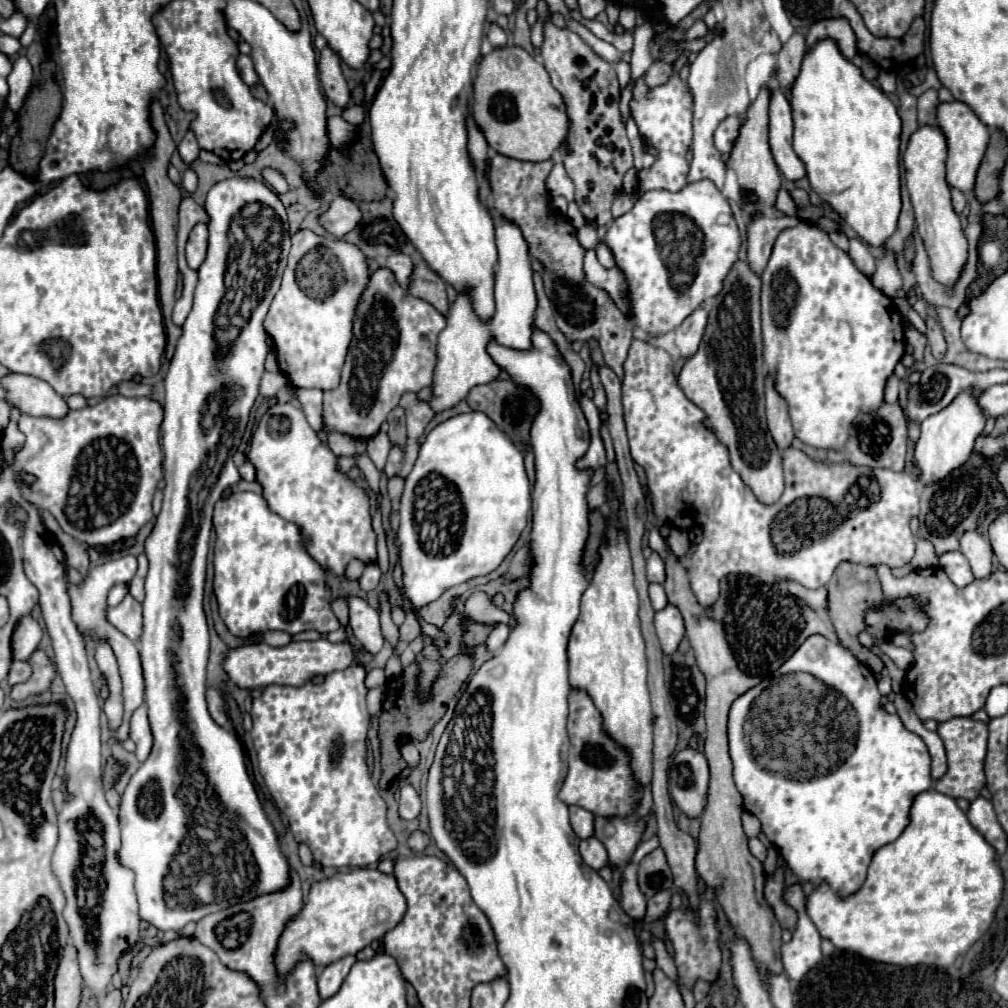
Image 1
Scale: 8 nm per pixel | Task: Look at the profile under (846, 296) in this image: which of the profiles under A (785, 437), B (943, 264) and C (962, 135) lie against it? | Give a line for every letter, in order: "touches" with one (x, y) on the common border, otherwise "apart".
A: touches (786, 402)
B: apart
C: apart

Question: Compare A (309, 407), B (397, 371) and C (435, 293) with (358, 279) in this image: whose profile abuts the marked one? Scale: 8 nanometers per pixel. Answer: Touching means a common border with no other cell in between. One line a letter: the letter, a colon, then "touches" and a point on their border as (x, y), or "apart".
A: touches (309, 387)
B: touches (352, 336)
C: apart

